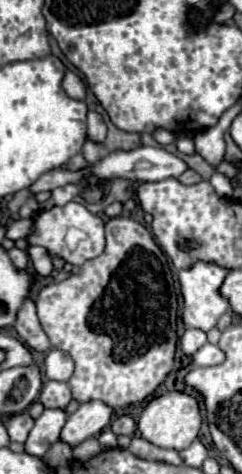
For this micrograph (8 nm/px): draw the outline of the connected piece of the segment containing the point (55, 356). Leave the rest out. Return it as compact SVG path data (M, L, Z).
M52 349L46 357L46 377L54 381L68 381L74 373L74 361L66 351Z

